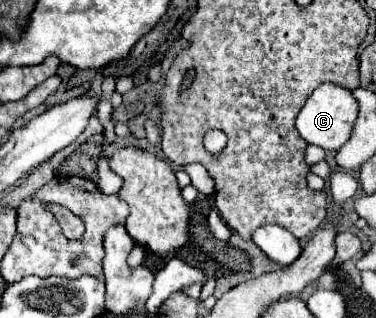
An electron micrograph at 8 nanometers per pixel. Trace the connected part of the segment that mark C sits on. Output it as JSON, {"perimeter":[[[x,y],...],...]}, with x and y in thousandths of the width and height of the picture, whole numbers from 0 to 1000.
{"perimeter":[[[859,261],[832,286],[811,336],[801,343],[790,368],[790,412],[816,450],[859,462],[864,475],[896,475],[928,443],[939,393],[949,381],[949,349],[955,349],[955,324],[934,286],[907,280],[902,267],[886,261]]]}

